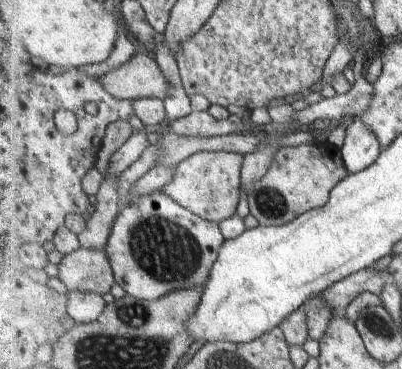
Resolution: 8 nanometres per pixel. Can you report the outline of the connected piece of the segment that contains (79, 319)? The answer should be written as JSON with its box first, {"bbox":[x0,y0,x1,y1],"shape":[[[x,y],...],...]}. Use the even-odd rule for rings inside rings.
{"bbox":[67,291,107,324],"shape":[[[78,291],[69,293],[68,296],[67,313],[78,324],[96,321],[107,307],[104,297],[100,294]]]}

